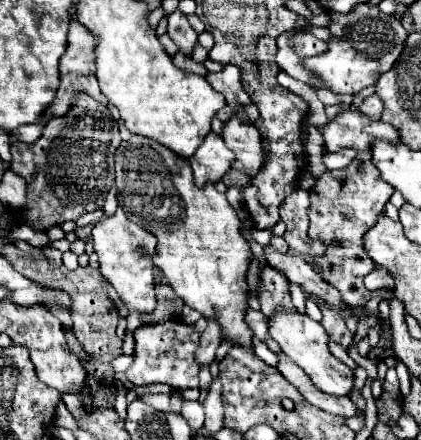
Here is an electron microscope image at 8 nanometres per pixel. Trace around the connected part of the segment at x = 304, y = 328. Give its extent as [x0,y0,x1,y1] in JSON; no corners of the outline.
[269,310,353,396]

